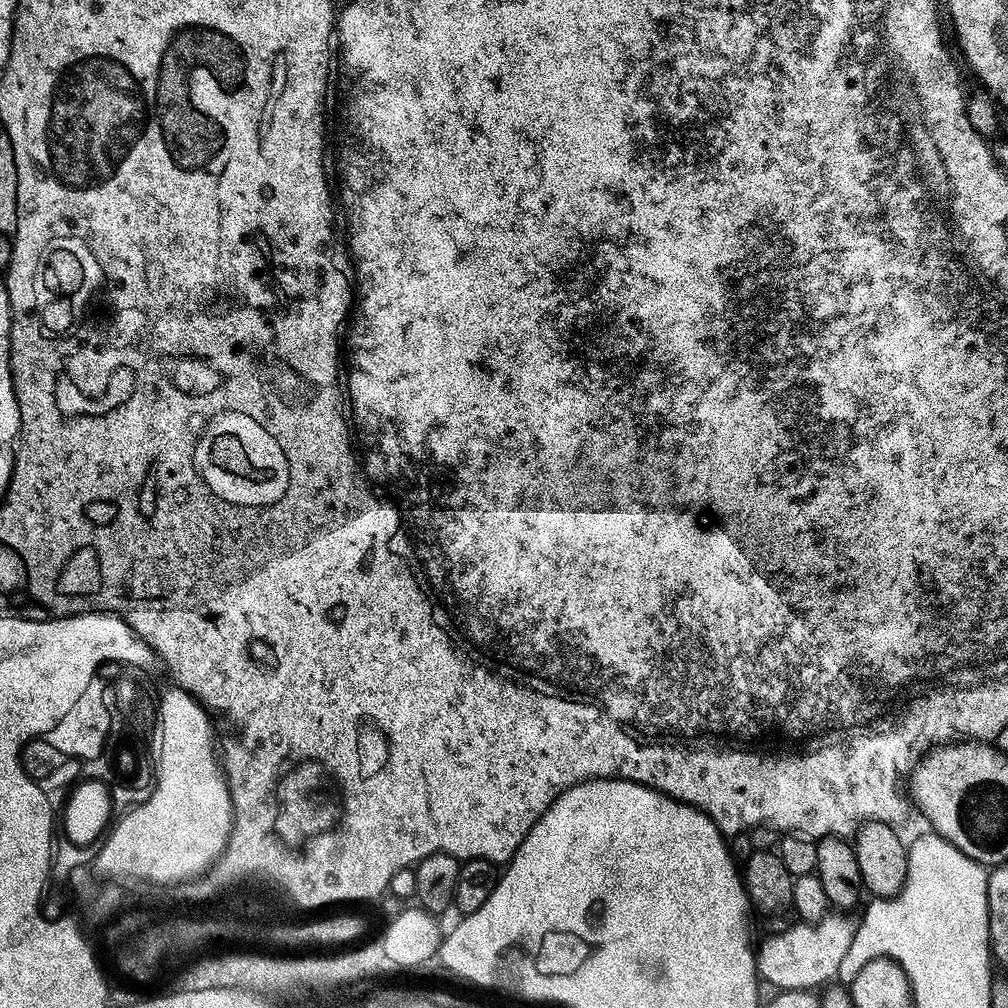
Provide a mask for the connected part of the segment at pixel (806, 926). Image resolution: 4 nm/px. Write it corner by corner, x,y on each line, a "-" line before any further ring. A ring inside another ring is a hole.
829,912
815,922
796,924
783,933
768,937
756,948
759,977
777,984
782,991
814,990
833,981
840,973
843,956
850,950
857,921
844,912

